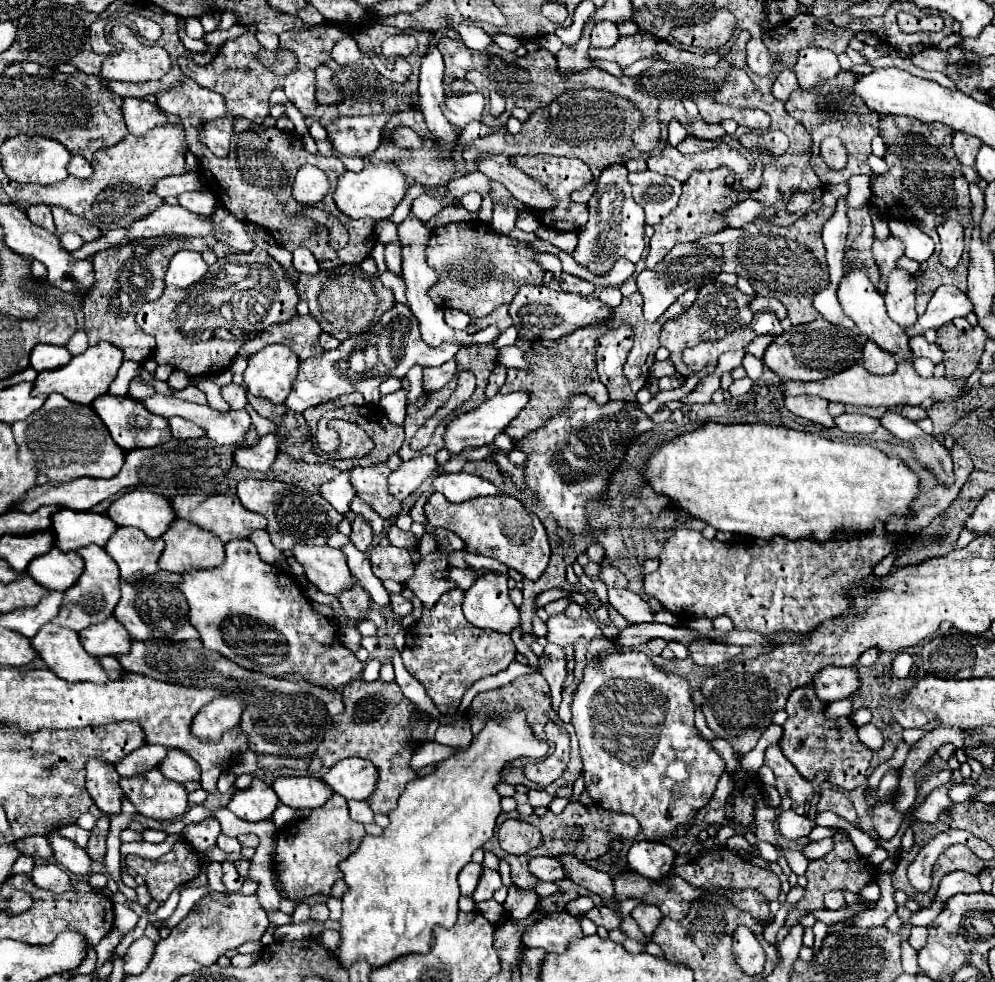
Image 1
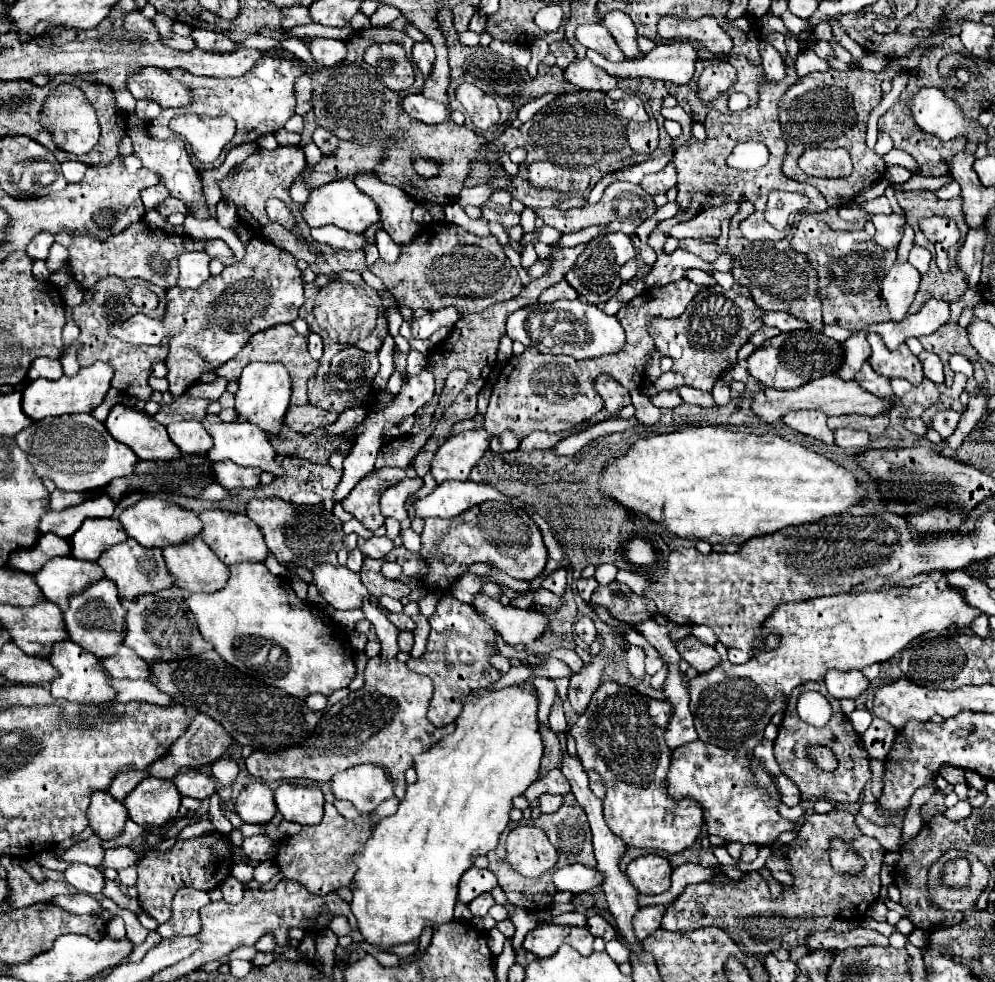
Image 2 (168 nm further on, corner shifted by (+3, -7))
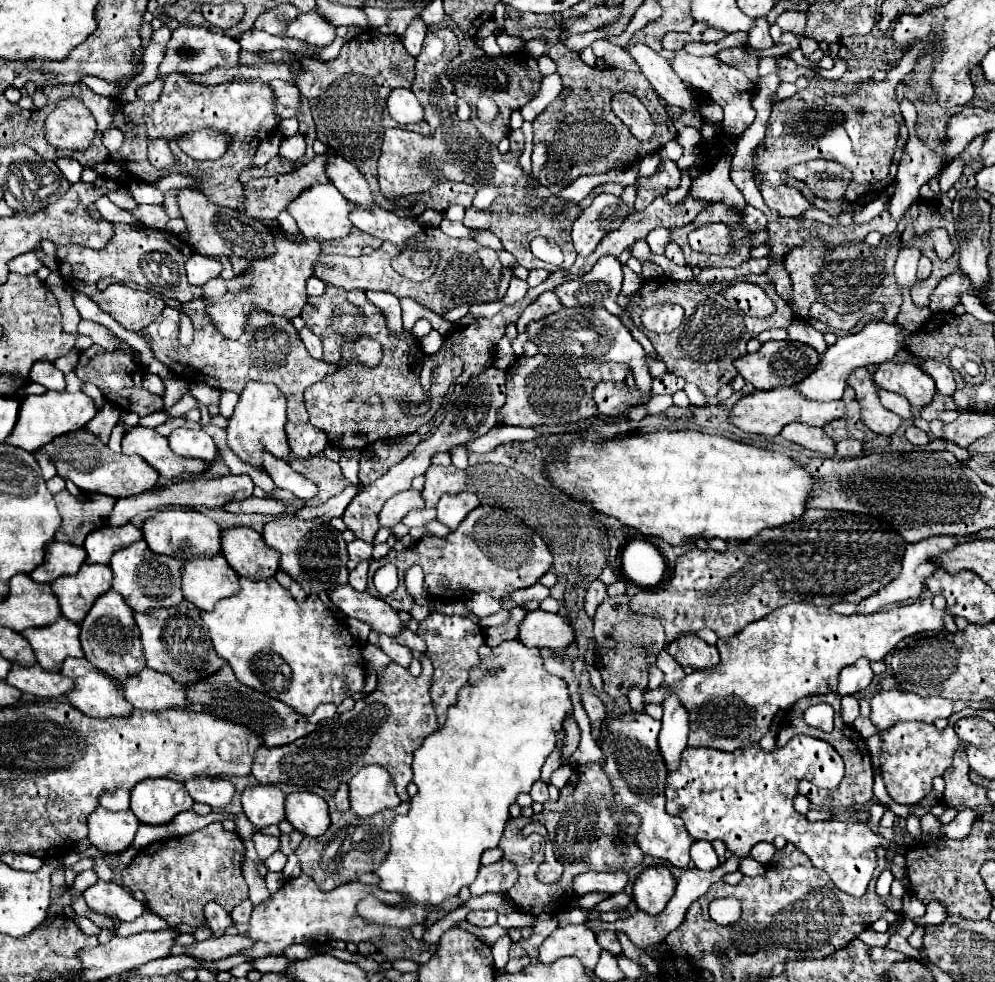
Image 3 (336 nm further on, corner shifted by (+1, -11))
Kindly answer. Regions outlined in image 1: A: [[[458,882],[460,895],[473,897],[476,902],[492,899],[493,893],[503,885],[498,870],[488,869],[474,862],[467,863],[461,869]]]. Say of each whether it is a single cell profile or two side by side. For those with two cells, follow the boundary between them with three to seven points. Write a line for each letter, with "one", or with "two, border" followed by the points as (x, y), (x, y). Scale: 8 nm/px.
A: two, border (482, 866), (477, 881), (472, 896)

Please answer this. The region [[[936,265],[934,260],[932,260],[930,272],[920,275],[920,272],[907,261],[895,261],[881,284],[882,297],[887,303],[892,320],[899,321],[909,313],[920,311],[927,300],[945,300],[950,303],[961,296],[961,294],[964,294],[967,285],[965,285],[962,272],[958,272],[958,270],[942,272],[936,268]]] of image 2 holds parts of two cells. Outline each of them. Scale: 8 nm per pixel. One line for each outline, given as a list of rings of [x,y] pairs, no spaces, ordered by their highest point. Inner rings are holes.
[[[932,260],[930,272],[921,275],[921,282],[909,313],[920,311],[923,304],[930,299],[945,300],[950,303],[964,294],[964,290],[967,289],[962,272],[958,272],[958,270],[942,272],[936,268],[936,265]]]
[[[895,261],[886,273],[881,284],[882,297],[887,303],[892,320],[902,320],[909,314],[920,282],[920,272],[907,261]]]

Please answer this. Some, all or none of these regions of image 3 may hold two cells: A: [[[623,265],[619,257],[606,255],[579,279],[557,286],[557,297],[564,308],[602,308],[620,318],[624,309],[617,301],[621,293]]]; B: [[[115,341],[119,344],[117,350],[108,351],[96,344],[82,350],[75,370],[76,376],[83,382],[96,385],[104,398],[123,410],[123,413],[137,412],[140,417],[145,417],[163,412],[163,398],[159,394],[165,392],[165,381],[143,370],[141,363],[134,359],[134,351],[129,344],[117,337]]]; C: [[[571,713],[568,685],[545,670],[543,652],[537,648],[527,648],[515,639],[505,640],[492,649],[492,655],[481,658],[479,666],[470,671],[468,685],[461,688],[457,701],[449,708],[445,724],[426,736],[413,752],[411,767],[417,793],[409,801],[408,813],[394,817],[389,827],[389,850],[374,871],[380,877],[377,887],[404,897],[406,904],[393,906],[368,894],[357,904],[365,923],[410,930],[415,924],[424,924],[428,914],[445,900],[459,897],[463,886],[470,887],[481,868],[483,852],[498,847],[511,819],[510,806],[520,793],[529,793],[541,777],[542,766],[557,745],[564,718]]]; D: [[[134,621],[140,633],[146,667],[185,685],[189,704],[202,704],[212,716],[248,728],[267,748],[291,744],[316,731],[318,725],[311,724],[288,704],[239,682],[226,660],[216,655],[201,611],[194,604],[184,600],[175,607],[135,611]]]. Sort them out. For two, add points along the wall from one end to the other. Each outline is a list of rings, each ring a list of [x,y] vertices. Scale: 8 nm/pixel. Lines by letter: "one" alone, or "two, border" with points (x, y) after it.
A: one
B: two, border (145, 372), (142, 376), (143, 386), (151, 393), (158, 395)
C: one
D: two, border (227, 663), (203, 678), (195, 679), (185, 685)

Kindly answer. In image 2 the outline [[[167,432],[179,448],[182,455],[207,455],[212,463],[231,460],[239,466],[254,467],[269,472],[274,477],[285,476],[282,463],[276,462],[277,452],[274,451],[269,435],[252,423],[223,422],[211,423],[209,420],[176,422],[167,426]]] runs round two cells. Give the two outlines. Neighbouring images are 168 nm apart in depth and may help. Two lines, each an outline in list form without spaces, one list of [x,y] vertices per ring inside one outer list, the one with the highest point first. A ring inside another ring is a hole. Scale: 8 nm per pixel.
[[[207,419],[201,420],[201,423],[213,440],[212,449],[207,453],[207,457],[212,463],[231,460],[239,466],[259,468],[274,477],[285,476],[285,468],[282,467],[282,463],[276,462],[277,452],[274,451],[269,435],[266,435],[266,432],[263,432],[256,424],[237,421],[211,423]]]
[[[200,421],[176,422],[167,426],[167,432],[182,455],[207,455],[213,440]]]

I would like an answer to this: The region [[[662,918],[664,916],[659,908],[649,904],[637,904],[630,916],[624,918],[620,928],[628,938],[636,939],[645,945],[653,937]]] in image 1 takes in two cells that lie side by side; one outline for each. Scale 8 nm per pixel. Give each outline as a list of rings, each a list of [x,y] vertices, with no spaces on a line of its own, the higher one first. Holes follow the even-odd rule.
[[[637,904],[630,917],[637,922],[637,926],[645,935],[645,938],[651,940],[656,927],[661,923],[664,916],[659,908],[649,904]]]
[[[630,916],[624,918],[624,921],[622,921],[620,928],[622,929],[622,932],[628,936],[628,938],[636,939],[639,942],[642,942],[644,945],[648,943],[648,939],[645,938],[643,932],[639,930],[637,922],[634,921],[634,919]]]

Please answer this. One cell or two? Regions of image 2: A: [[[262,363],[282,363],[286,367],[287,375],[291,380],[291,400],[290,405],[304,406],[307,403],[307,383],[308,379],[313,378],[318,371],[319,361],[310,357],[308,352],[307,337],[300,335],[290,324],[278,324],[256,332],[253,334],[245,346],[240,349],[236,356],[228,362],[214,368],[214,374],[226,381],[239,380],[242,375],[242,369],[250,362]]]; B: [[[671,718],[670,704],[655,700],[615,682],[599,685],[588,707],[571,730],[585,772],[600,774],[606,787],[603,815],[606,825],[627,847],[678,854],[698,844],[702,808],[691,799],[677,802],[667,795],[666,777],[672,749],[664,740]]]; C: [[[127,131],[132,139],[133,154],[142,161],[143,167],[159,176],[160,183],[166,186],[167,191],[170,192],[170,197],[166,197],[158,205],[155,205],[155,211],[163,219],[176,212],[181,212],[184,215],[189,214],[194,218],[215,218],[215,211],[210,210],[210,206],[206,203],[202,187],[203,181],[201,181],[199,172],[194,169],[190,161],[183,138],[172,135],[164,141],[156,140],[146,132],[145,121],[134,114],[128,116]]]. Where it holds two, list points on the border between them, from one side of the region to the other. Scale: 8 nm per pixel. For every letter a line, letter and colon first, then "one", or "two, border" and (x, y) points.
A: one
B: one
C: two, border (170, 197), (173, 196), (179, 199), (188, 213)

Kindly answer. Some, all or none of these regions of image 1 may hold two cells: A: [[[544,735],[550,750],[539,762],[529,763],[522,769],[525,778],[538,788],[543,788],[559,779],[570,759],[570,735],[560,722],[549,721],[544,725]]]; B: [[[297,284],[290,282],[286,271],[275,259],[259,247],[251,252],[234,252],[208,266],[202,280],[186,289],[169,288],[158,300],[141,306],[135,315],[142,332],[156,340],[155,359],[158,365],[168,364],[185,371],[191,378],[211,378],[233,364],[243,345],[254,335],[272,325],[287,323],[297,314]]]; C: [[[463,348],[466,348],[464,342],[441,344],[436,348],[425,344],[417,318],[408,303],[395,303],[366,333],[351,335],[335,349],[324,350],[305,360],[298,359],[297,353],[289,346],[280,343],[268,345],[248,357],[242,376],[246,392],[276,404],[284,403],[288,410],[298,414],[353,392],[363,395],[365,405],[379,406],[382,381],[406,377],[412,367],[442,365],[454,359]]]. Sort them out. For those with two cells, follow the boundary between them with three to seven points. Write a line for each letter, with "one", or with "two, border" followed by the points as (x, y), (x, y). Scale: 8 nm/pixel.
A: one
B: one
C: two, border (300, 360), (296, 376), (284, 402)

